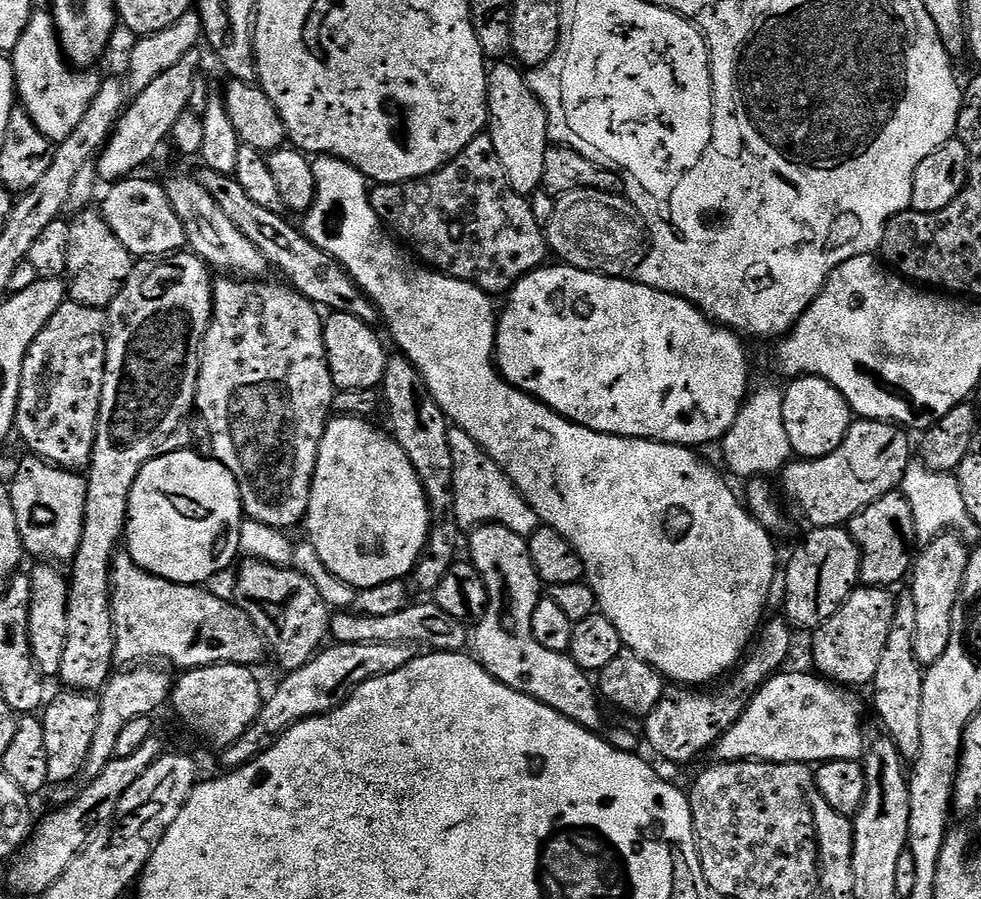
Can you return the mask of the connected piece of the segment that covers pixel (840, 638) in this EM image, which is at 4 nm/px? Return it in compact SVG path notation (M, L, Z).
M856 587L839 610L811 633L815 671L840 686L860 690L863 684L864 687L871 685L882 662L882 650L886 650L890 638L897 599L897 593L887 588Z

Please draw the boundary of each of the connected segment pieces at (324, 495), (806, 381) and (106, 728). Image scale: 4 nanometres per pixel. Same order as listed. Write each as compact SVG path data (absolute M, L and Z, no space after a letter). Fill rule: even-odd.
M336 416L328 427L318 450L316 473L312 479L312 497L306 525L316 556L352 590L382 586L382 582L404 580L415 569L428 544L434 519L428 493L419 472L406 458L406 450L383 427L375 428L359 416Z
M802 376L789 384L792 385L783 389L782 418L793 453L806 460L817 460L838 450L854 422L854 413L846 398L833 384L817 376Z
M132 666L127 670L117 671L99 693L98 730L94 730L94 742L90 742L90 754L84 760L83 775L88 780L98 778L98 774L102 774L104 767L115 757L114 742L131 720L139 716L152 716L155 708L169 703L174 685L173 677L168 677L160 668L152 667L160 666Z

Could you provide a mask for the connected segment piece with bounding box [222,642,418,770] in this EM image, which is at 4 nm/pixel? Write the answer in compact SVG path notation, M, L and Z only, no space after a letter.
M410 642L329 643L312 656L310 662L306 662L306 666L287 673L279 681L272 696L263 701L257 720L246 730L244 736L223 749L223 767L231 770L249 764L299 720L309 720L312 716L332 712L340 707L360 684L379 676L394 674L394 670L402 670L402 666L409 664L417 655L417 645Z

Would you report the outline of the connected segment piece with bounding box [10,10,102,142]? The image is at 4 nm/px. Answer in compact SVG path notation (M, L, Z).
M33 11L26 34L18 38L18 46L10 53L10 59L16 75L16 95L30 118L34 118L34 126L54 142L70 138L74 126L82 122L82 114L86 114L90 102L94 102L94 94L98 94L102 80L94 71L83 72L66 62L51 11Z

